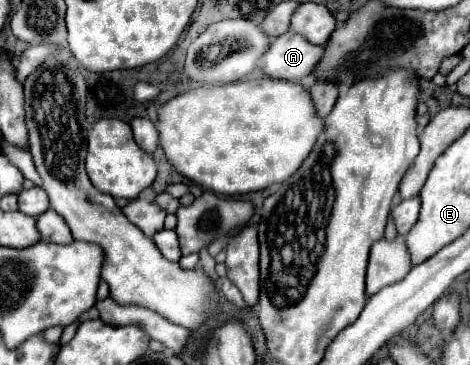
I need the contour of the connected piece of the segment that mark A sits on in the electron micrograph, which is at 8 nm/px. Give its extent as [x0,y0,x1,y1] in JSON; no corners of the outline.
[260,30,324,80]

